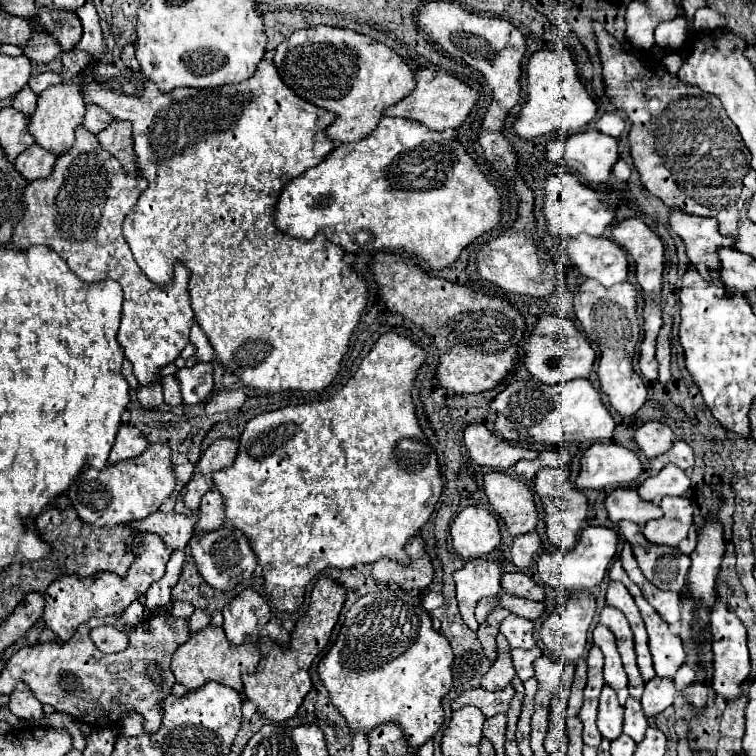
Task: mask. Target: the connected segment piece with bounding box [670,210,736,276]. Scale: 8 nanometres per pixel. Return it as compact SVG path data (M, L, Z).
M678 210L670 212L672 230L686 242L690 262L708 276L710 272L720 272L722 262L718 258L720 248L734 248L736 240L722 236L718 232L718 222L714 218L694 218Z

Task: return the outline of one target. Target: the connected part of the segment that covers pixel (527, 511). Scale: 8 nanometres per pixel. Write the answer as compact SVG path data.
M488 472L484 476L484 492L512 536L528 534L536 528L538 510L534 496L524 482L504 472Z

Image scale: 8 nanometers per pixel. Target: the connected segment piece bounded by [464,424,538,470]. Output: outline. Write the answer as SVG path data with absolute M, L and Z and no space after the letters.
M472 424L464 430L466 450L470 460L478 466L488 466L494 470L508 470L522 458L536 458L536 450L518 448L512 442L498 438L484 424Z

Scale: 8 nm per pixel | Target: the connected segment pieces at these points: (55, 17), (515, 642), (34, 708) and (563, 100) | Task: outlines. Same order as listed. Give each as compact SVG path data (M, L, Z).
M48 8L40 10L40 24L48 28L48 32L60 42L60 46L68 52L82 38L82 24L74 12L58 10L52 12Z
M510 614L502 624L500 624L500 632L506 636L506 640L510 642L512 648L534 648L536 640L532 636L534 624L526 618L520 618L516 614Z
M18 682L14 692L10 694L10 704L8 704L10 712L16 716L16 718L22 718L22 720L30 720L30 718L42 718L44 712L42 712L42 704L36 700L34 692L24 684L24 682Z
M540 50L528 60L528 102L514 124L514 134L520 138L538 138L558 130L578 132L588 126L598 114L598 104L580 82L572 50Z

